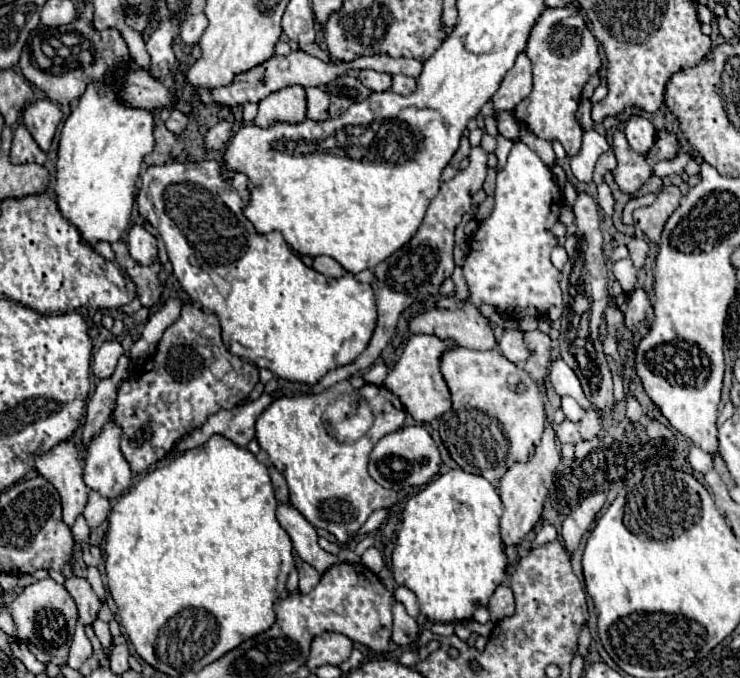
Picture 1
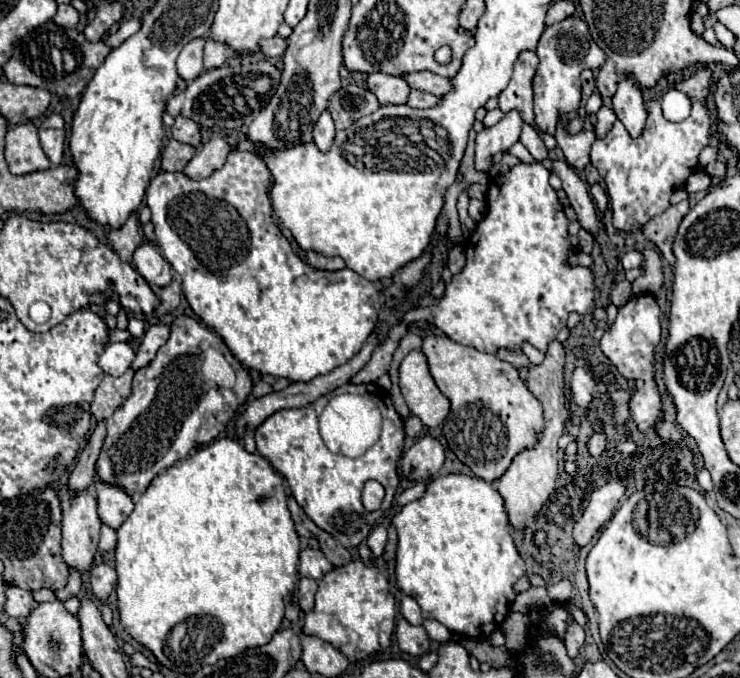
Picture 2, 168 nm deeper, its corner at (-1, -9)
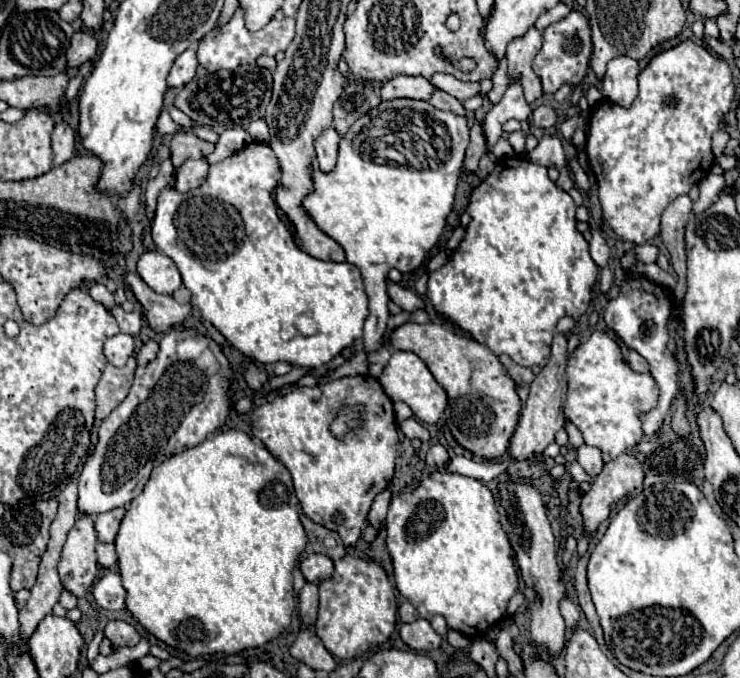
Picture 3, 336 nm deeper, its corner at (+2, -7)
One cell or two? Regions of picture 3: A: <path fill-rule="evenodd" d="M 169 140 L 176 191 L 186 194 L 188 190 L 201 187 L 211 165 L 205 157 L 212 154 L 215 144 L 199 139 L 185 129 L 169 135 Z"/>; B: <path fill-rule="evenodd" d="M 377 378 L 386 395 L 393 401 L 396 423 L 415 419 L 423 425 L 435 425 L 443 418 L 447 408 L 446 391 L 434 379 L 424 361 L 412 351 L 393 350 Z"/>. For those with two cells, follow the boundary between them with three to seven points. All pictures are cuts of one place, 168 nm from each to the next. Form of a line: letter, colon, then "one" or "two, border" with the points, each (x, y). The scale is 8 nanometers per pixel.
A: two, border (204, 158), (188, 158), (175, 168)
B: two, border (393, 402), (401, 400), (411, 410), (414, 418)

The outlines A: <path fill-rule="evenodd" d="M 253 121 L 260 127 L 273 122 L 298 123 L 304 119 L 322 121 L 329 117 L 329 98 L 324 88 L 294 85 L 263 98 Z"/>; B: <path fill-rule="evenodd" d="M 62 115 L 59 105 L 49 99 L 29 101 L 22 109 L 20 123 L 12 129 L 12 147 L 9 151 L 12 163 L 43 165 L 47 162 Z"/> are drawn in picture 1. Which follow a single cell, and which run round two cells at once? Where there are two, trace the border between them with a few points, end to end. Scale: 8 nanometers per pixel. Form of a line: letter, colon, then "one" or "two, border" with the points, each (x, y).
A: two, border (305, 89), (306, 103), (306, 117)
B: two, border (20, 121), (34, 141), (48, 154)

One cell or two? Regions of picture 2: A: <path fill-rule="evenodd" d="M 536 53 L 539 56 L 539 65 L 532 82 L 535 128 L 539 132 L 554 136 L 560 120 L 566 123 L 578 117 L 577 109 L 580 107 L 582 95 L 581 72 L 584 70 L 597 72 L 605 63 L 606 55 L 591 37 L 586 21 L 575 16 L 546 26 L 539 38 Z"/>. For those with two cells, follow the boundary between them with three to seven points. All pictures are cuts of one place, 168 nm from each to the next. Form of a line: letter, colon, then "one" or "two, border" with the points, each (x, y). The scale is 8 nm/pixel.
A: one

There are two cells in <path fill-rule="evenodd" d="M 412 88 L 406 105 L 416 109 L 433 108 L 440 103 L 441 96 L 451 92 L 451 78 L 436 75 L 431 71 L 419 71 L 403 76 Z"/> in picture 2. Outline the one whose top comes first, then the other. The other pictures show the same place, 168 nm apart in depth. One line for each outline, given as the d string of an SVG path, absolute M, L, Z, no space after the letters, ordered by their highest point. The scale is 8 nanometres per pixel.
M431 71L409 73L403 76L403 79L407 81L412 89L425 91L426 93L437 95L439 98L447 94L447 92L451 92L452 88L451 78L436 75L436 73Z
M412 89L410 91L410 95L408 96L406 105L416 109L429 109L437 106L438 103L440 103L440 98L437 95Z

